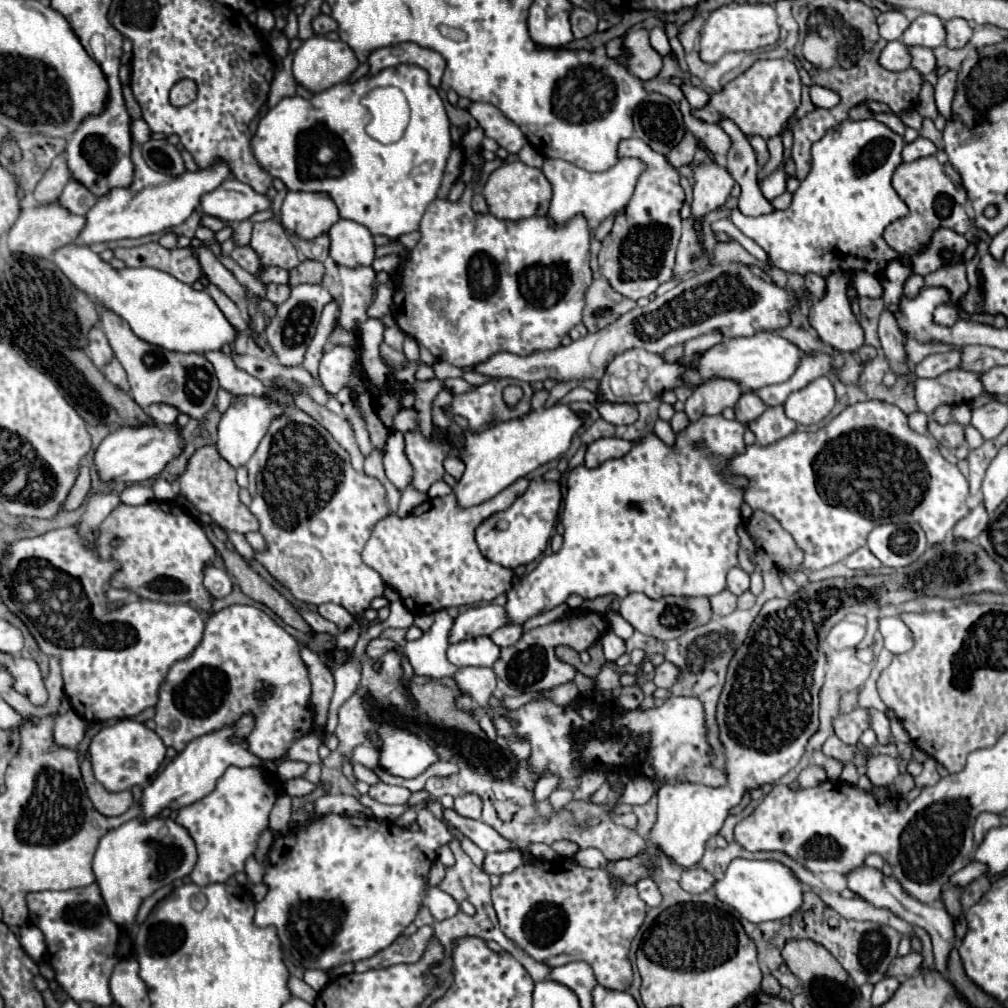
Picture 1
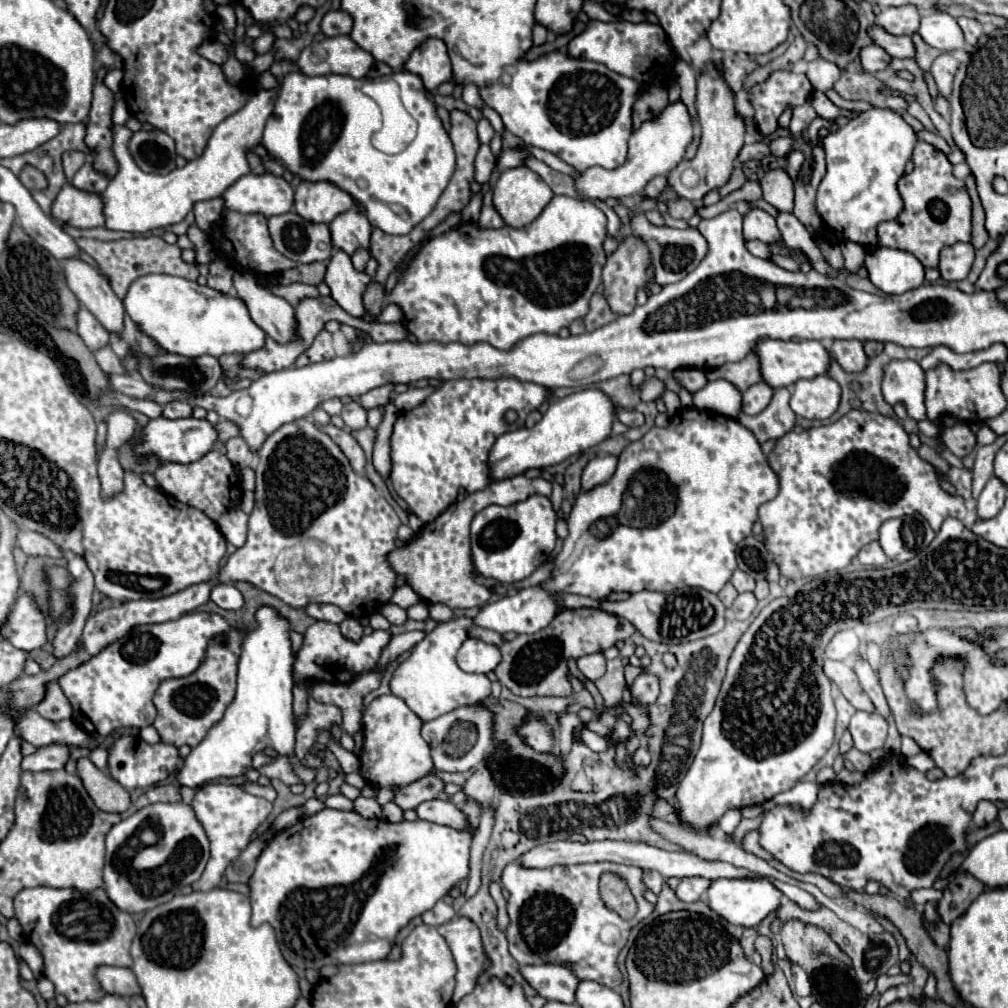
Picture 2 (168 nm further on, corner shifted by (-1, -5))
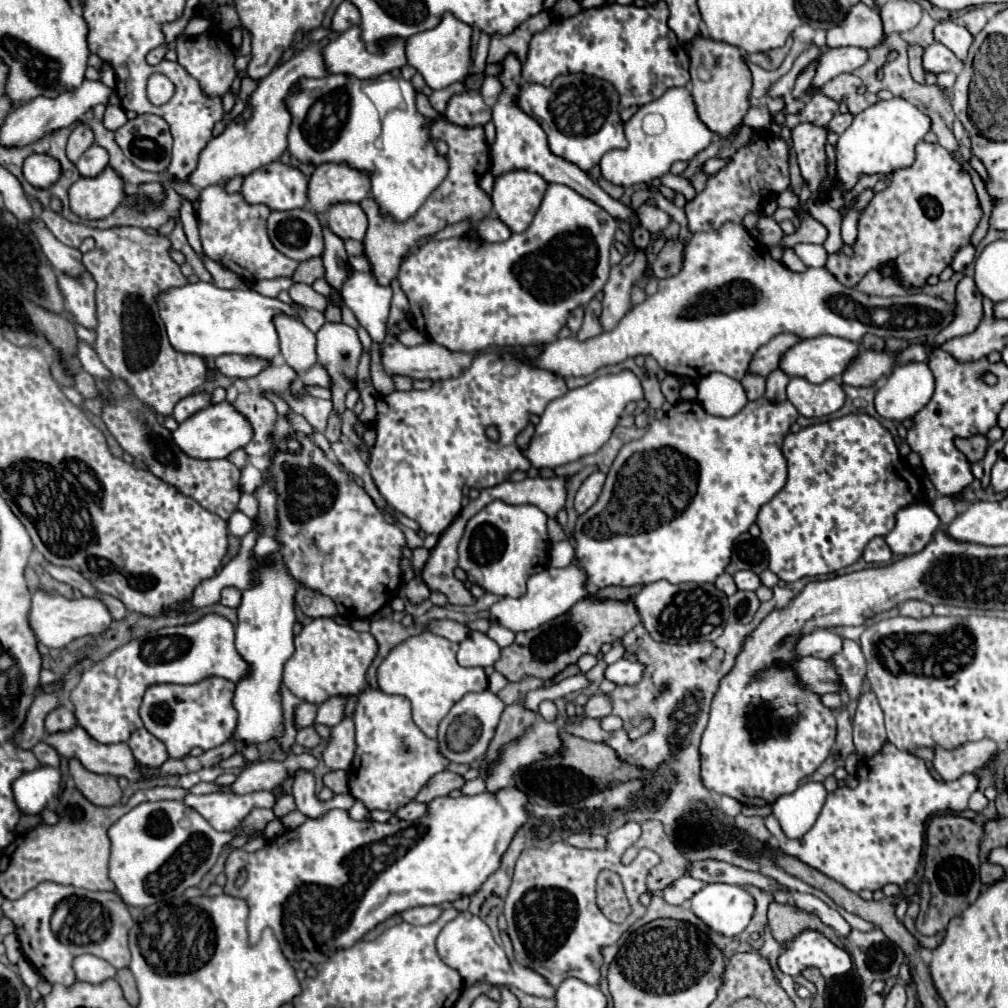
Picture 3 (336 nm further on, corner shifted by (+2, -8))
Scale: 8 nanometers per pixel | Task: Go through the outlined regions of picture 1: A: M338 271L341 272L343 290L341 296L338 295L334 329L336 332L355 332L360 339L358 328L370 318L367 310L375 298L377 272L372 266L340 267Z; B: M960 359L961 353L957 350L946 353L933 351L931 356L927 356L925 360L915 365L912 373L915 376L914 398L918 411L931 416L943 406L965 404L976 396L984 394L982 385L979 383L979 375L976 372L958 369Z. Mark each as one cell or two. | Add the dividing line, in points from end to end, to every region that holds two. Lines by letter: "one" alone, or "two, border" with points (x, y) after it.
A: one
B: two, border (957, 369), (953, 368), (944, 371), (934, 377), (917, 377), (915, 379)

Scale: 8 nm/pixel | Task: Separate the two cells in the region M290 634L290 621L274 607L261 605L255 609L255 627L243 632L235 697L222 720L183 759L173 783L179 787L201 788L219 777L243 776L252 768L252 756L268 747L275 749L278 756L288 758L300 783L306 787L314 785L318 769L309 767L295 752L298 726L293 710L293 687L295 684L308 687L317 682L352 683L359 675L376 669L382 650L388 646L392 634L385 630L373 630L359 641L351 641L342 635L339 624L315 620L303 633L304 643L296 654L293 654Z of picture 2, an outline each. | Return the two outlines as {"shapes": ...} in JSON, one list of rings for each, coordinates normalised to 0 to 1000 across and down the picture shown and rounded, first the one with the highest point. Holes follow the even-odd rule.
{"shapes":[[[[259,600],[253,604],[253,622],[241,627],[240,646],[235,658],[235,683],[230,697],[226,699],[220,714],[214,717],[205,727],[204,732],[194,741],[190,742],[188,749],[182,753],[182,758],[172,771],[172,777],[176,780],[188,782],[199,782],[206,775],[217,773],[217,771],[237,771],[243,769],[250,762],[250,750],[253,747],[262,746],[262,743],[270,742],[275,749],[285,751],[294,771],[304,781],[310,781],[315,771],[315,763],[307,761],[303,755],[294,750],[293,728],[295,725],[295,714],[291,704],[291,649],[290,637],[288,635],[289,621],[286,613],[281,612],[272,602]]],[[[313,615],[301,631],[302,638],[293,649],[291,673],[293,679],[306,682],[314,677],[334,680],[349,678],[356,670],[373,664],[379,645],[385,641],[389,629],[382,625],[370,625],[356,636],[348,636],[339,630],[336,619]]]]}

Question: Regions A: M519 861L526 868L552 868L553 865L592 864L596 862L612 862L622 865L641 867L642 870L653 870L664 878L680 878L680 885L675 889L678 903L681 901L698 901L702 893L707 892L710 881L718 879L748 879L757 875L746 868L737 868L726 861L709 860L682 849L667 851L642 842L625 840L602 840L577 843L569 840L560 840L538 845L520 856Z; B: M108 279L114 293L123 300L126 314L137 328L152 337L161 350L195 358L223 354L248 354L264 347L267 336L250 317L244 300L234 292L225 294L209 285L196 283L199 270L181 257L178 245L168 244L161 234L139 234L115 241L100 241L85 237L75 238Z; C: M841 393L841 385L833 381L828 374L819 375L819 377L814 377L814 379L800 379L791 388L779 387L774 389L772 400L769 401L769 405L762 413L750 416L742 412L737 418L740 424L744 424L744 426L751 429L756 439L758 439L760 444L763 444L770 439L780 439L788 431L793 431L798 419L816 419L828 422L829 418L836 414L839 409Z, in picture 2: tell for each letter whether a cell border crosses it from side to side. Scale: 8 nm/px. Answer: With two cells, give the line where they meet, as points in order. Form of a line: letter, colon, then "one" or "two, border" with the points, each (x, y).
A: two, border (681, 879), (684, 876), (697, 875), (703, 876), (709, 881)
B: two, border (195, 282), (171, 274), (143, 274), (128, 287), (125, 297), (122, 299)
C: two, border (790, 388), (789, 407), (798, 418)

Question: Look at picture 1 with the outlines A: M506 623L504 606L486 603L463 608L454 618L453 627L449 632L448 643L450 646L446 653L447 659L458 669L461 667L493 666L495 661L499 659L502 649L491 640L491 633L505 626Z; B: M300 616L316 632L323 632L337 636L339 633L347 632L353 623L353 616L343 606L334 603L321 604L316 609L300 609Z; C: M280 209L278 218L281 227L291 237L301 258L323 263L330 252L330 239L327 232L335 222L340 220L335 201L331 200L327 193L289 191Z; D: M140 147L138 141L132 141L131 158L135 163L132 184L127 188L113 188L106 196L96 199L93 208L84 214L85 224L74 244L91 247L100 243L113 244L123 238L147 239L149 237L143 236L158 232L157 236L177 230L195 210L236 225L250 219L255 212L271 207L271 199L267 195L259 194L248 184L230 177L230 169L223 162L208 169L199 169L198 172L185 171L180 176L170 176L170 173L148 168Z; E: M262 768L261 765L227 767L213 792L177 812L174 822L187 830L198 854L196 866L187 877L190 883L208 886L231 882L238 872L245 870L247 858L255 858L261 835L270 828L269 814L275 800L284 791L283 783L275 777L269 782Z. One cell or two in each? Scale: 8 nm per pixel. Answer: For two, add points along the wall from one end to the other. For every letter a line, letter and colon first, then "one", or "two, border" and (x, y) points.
A: two, border (490, 637), (480, 636), (473, 639), (462, 639), (450, 645)
B: two, border (314, 610), (325, 619), (329, 619), (336, 626), (338, 633)
C: two, border (326, 234), (322, 233), (308, 240), (300, 239), (297, 236), (291, 238)
D: two, border (230, 177), (224, 179), (213, 190), (205, 194), (199, 200), (197, 209)
E: one

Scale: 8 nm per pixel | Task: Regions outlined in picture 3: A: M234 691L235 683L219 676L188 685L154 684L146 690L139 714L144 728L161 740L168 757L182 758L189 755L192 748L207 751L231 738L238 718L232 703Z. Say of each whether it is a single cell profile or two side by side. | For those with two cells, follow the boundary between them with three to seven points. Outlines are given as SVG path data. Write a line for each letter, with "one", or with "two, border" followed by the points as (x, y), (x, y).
A: one

